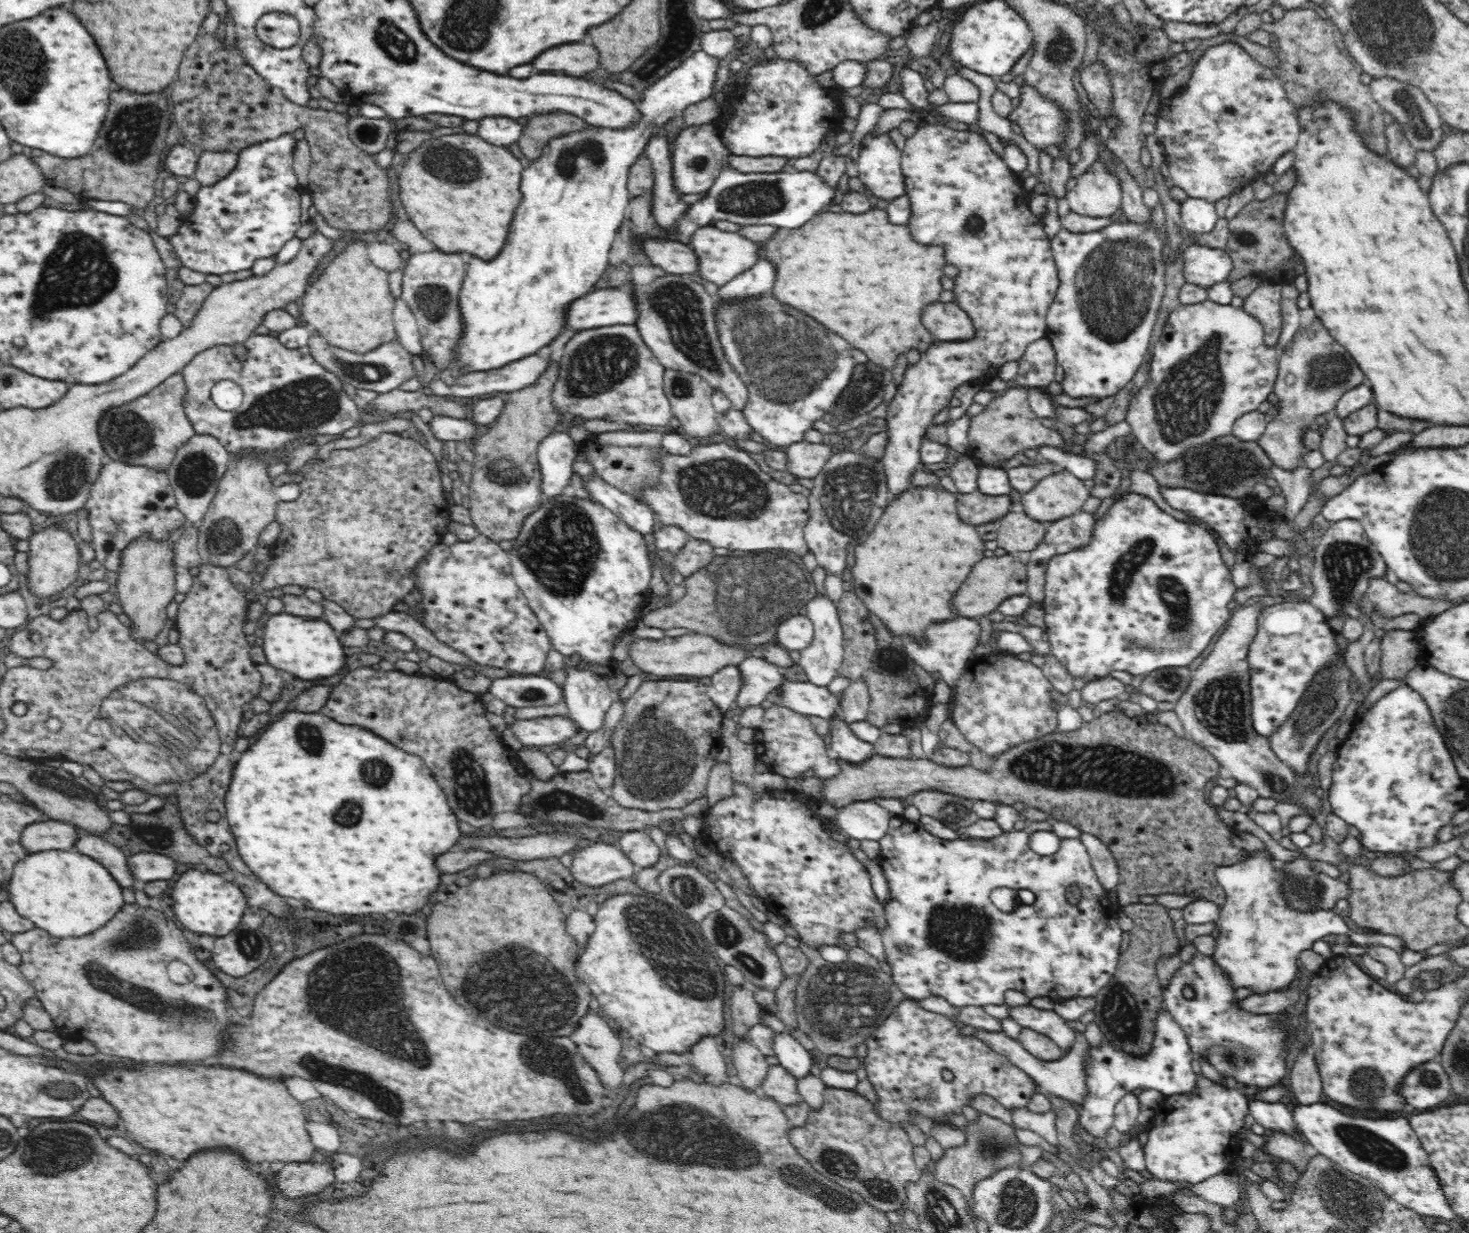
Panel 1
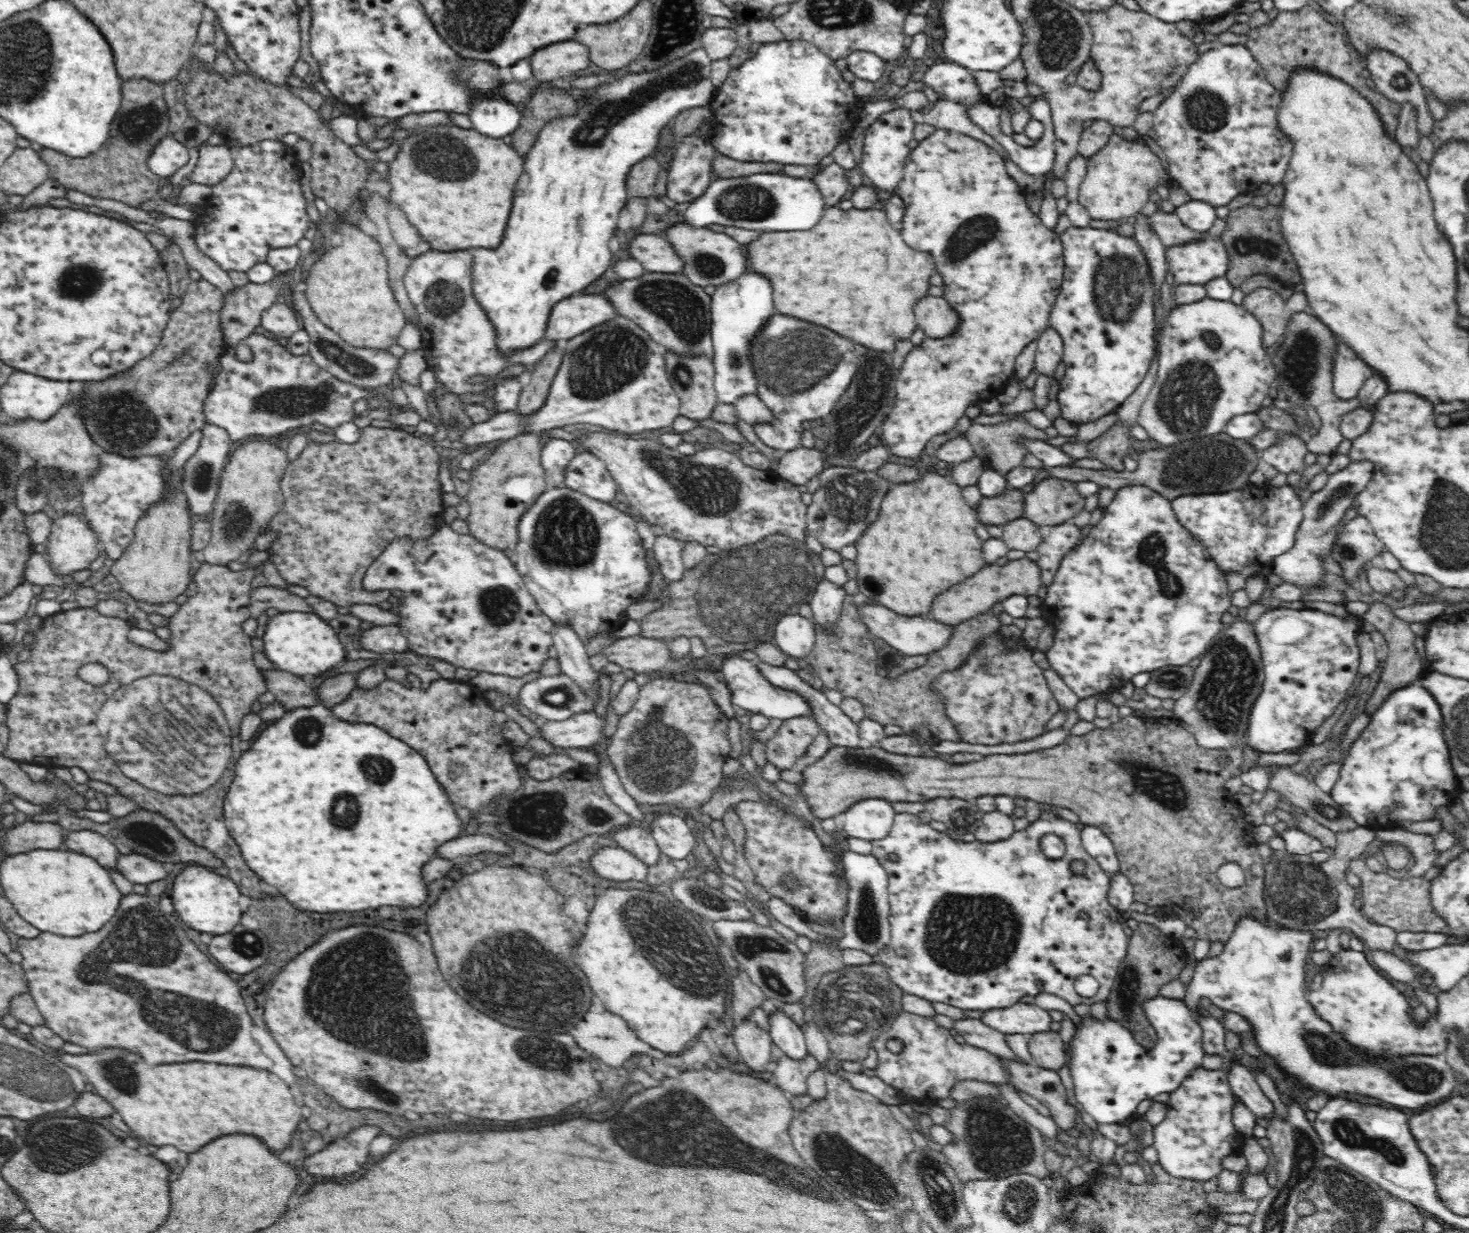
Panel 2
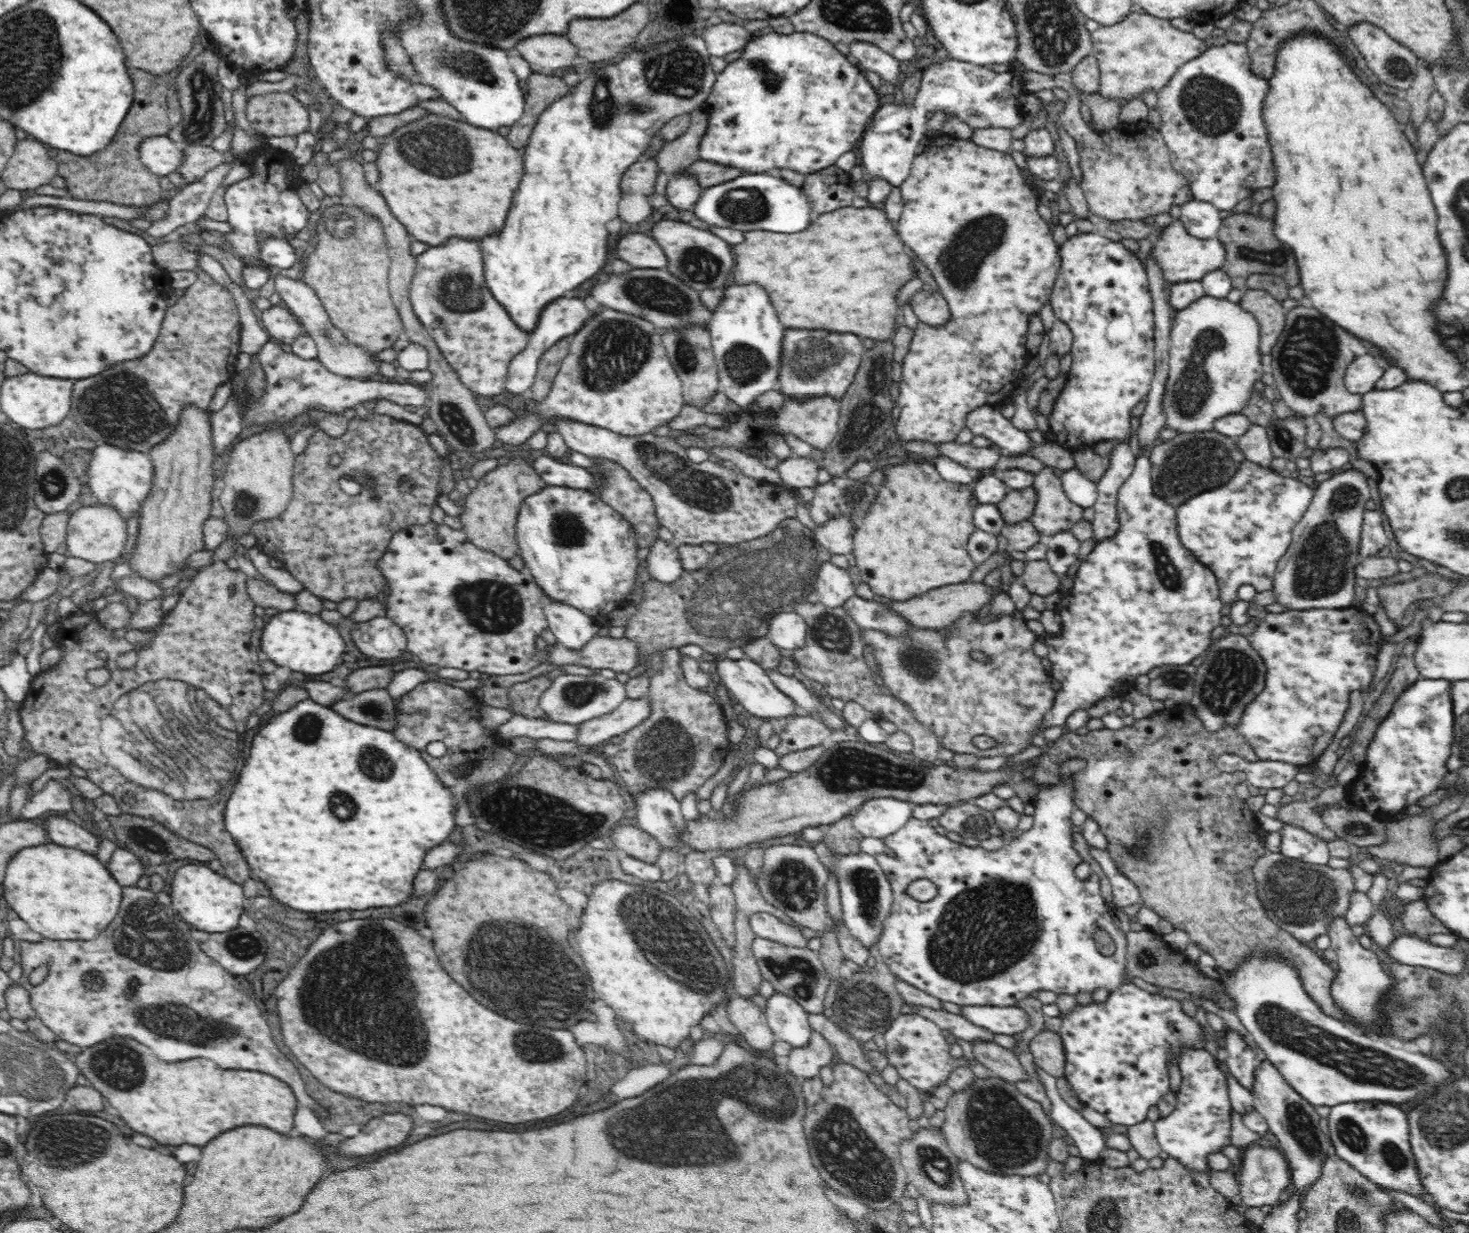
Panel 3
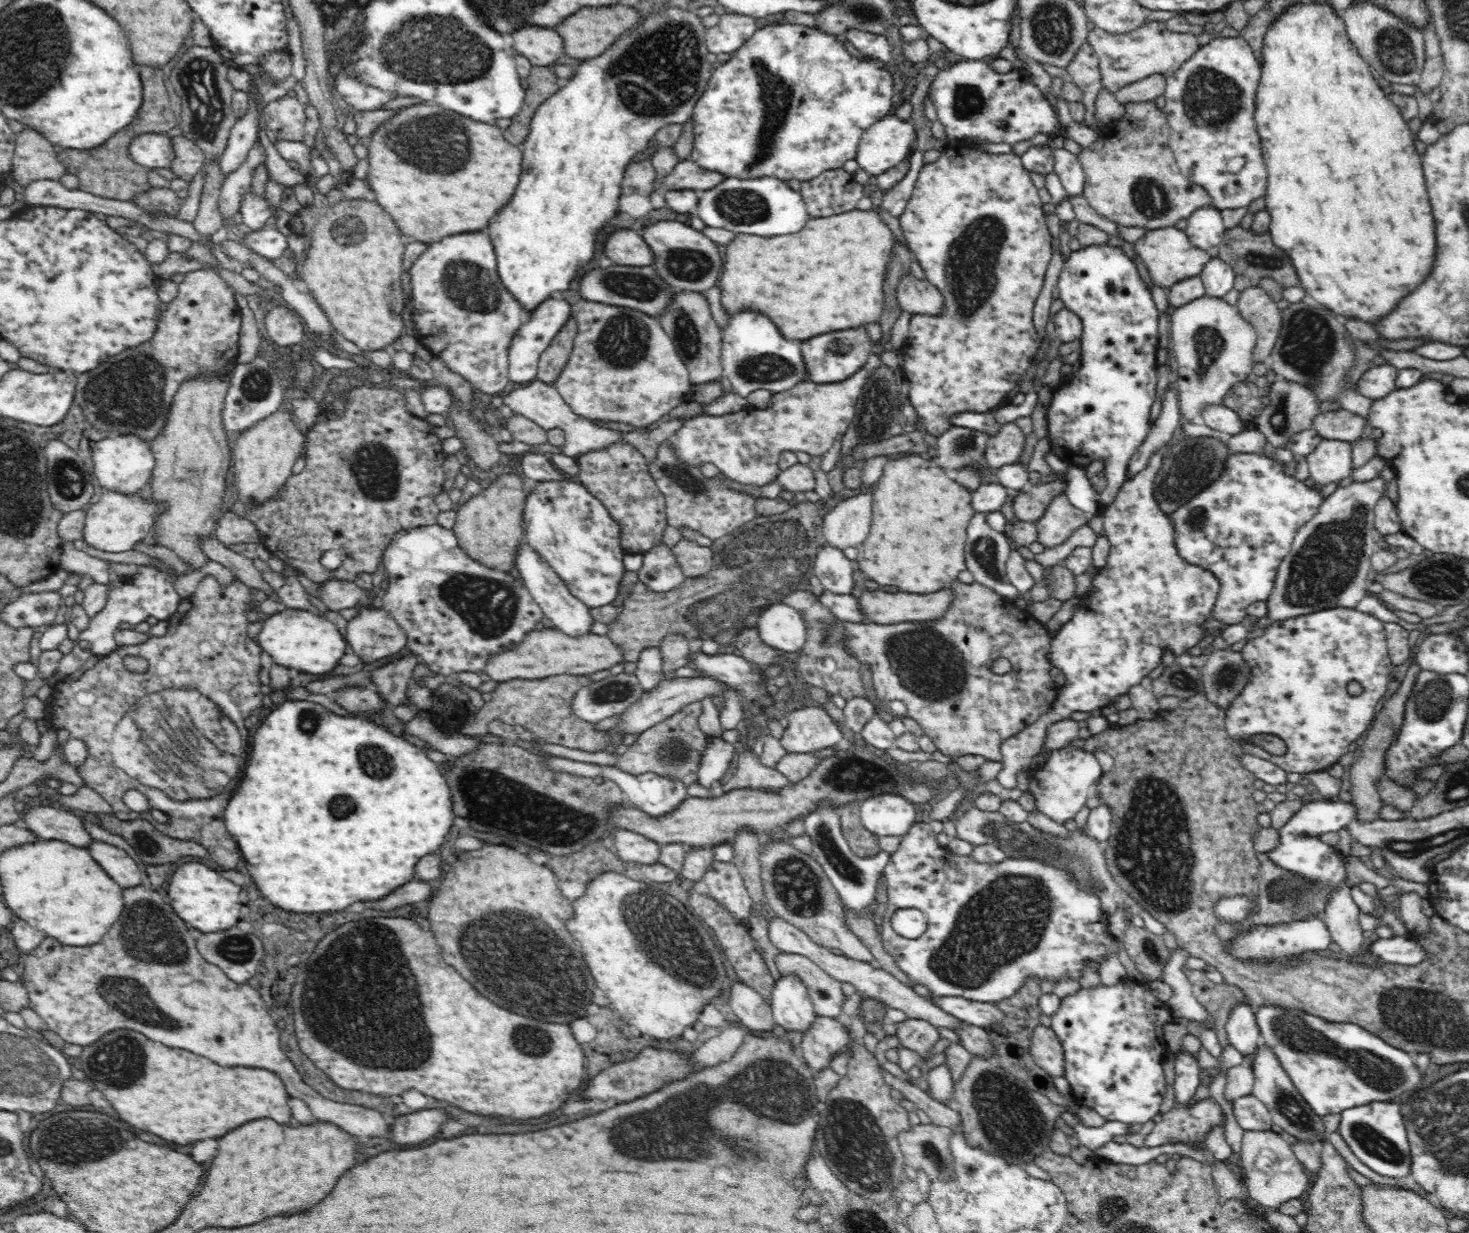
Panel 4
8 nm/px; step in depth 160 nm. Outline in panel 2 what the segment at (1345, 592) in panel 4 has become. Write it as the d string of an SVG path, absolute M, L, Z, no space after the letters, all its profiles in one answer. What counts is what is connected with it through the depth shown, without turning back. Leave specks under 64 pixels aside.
M1369 460L1352 462L1346 468L1331 474L1321 490L1313 492L1303 503L1303 519L1298 527L1293 548L1286 553L1279 554L1273 561L1273 574L1280 577L1285 584L1292 584L1301 589L1312 586L1326 587L1325 570L1322 558L1326 557L1328 548L1332 548L1334 538L1339 534L1342 518L1351 507L1351 499L1370 482L1374 464Z

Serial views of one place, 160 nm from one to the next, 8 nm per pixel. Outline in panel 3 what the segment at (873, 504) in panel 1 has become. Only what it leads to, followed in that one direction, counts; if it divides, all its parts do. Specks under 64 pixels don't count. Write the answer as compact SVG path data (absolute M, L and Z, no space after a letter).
M847 475L831 478L814 487L814 497L809 507L813 521L820 526L837 516L848 516L857 530L857 523L866 515L876 496L877 488L866 483L866 479L854 480Z

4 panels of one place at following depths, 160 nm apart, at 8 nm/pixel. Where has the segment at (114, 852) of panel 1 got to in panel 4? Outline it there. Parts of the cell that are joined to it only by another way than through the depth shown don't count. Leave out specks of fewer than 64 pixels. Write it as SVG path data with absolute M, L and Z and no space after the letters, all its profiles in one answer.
M45 801L38 802L29 812L23 813L22 819L23 825L40 840L64 840L80 847L94 842L81 818Z

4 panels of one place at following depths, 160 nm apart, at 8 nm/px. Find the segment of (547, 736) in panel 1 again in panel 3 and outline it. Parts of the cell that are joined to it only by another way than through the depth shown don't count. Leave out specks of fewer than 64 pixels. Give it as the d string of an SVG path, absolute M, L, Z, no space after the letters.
M627 698L624 702L620 702L618 708L612 712L578 724L580 732L578 732L578 738L574 742L589 747L602 744L605 740L609 741L612 736L626 734L631 727L642 722L648 713L647 698Z

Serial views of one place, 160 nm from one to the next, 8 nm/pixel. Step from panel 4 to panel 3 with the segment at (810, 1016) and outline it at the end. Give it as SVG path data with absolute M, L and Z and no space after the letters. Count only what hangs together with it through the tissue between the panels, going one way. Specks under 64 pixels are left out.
M774 993L767 998L765 1015L768 1026L777 1040L785 1041L792 1048L808 1044L811 1032L808 1012L794 1000L794 997L784 993Z

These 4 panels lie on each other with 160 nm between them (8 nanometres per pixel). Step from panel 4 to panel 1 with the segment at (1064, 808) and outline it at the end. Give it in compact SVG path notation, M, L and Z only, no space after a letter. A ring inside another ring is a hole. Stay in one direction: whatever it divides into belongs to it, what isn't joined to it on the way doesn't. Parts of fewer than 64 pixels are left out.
M892 817L889 821L889 828L886 832L886 836L882 836L879 840L879 847L881 851L879 852L878 861L883 868L886 880L888 882L889 891L890 891L890 899L887 904L885 904L885 919L887 922L886 928L882 930L882 942L885 946L885 953L887 958L887 963L889 964L892 973L891 979L895 983L896 986L905 994L906 997L917 999L921 1001L922 999L928 998L930 996L940 996L944 998L944 1000L948 1001L952 1006L960 1007L960 1006L986 1006L986 1004L1005 1004L1004 1003L1004 994L1006 994L1006 990L1019 990L1028 996L1028 998L1036 998L1036 996L1047 996L1053 1001L1068 999L1068 998L1076 998L1078 996L1083 996L1084 998L1090 998L1090 996L1096 996L1098 991L1114 976L1114 973L1117 970L1118 962L1120 960L1120 942L1122 942L1122 929L1116 924L1116 920L1118 918L1118 910L1113 906L1112 899L1110 897L1110 892L1107 891L1102 885L1098 882L1098 875L1094 872L1094 869L1091 865L1090 855L1087 852L1087 848L1084 846L1084 843L1079 838L1062 838L1060 840L1060 850L1056 852L1056 854L1052 854L1052 856L1042 856L1041 854L1036 854L1029 845L1029 838L1033 832L1044 830L1044 831L1052 831L1052 823L1047 822L1027 822L1025 829L1023 830L1012 830L1010 832L1003 832L1000 836L990 838L990 839L975 839L972 837L968 837L967 839L954 839L954 840L944 840L942 838L936 837L933 834L930 834L928 830L924 829L922 825L918 822L910 822L906 818ZM1072 886L1076 886L1078 890L1080 890L1080 901L1078 904L1070 904L1070 900L1068 900L1068 890L1072 888ZM994 888L1011 888L1012 890L1031 890L1035 894L1034 904L1030 904L1030 906L1026 906L1026 904L1022 904L1020 900L1018 900L1018 896L1016 897L1016 912L1002 912L1002 910L998 910L996 906L994 906L994 902L990 899L990 892L994 890Z

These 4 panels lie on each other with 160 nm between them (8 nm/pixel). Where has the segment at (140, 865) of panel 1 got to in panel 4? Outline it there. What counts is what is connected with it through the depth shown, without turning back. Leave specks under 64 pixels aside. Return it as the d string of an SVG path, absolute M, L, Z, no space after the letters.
M95 840L94 846L88 846L90 854L98 858L98 864L122 886L122 888L134 888L134 886L146 883L142 876L136 860L130 856L128 851L118 848L113 844Z

